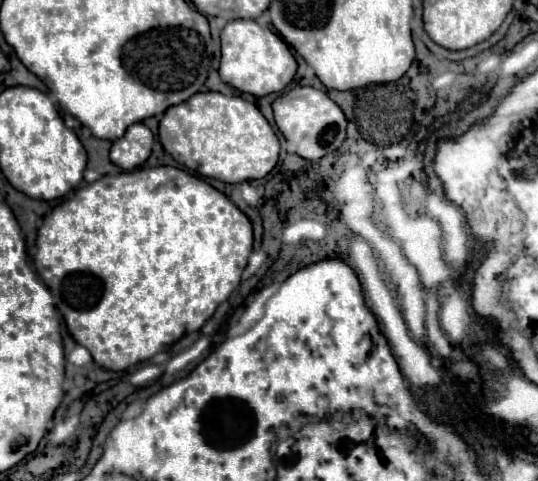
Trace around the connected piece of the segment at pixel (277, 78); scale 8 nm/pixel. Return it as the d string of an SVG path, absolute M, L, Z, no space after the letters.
M232 20L224 26L220 40L220 78L228 86L246 94L266 96L284 90L292 82L296 74L296 60L286 42L280 36L276 36L270 28L262 28L260 24L256 24L256 20Z

